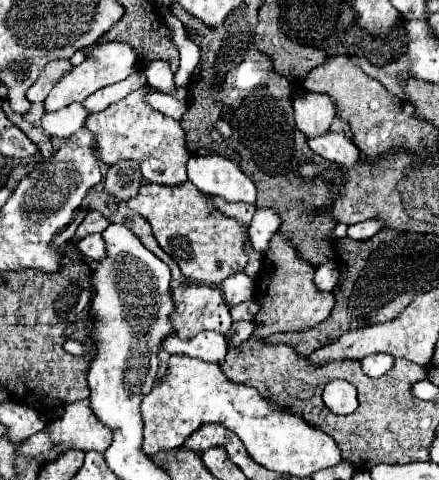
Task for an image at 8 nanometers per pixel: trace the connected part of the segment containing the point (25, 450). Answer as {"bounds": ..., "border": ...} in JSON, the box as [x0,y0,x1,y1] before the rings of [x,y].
{"bounds":[18,399,112,463],"border":[[[88,399],[86,401],[74,401],[66,407],[66,413],[62,419],[52,421],[46,425],[44,431],[38,431],[36,435],[28,437],[22,447],[18,449],[18,453],[24,459],[36,461],[36,463],[50,463],[54,459],[58,459],[62,453],[70,451],[70,449],[80,449],[80,451],[100,451],[104,453],[112,443],[112,431],[108,427],[104,427],[96,415],[90,411],[88,407]]]}

